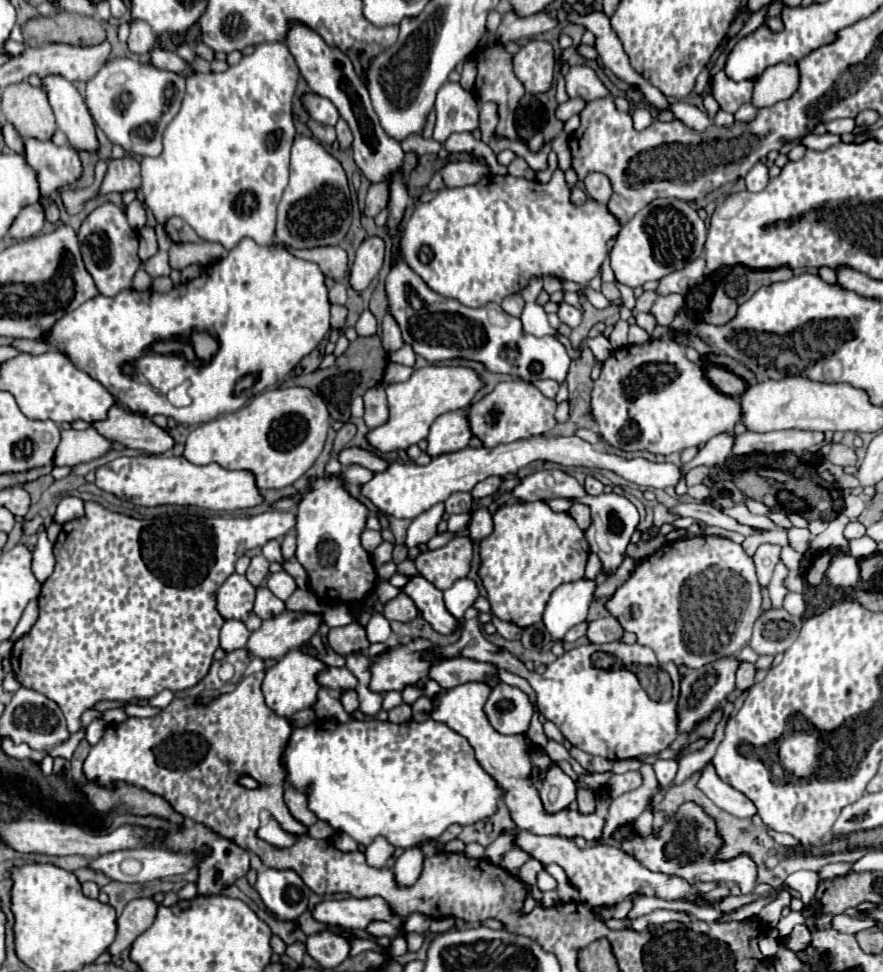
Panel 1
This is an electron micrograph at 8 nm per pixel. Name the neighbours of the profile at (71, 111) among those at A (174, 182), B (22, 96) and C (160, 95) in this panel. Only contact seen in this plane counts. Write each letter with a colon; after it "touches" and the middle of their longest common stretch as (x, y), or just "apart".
A: apart
B: touches (51, 107)
C: touches (89, 111)

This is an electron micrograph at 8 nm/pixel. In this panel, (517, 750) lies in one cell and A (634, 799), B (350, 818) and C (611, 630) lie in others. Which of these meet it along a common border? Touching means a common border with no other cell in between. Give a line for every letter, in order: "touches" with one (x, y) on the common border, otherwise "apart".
A: touches (605, 819)
B: touches (474, 753)
C: apart

